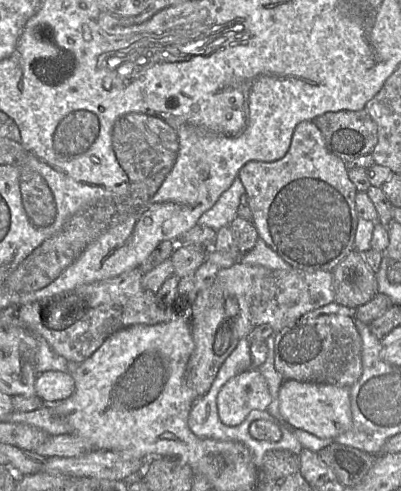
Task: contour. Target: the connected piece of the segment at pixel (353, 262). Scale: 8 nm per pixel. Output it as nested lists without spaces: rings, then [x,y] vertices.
[[[352,250],[332,270],[334,302],[358,308],[378,293],[377,273],[366,262],[363,253]]]

